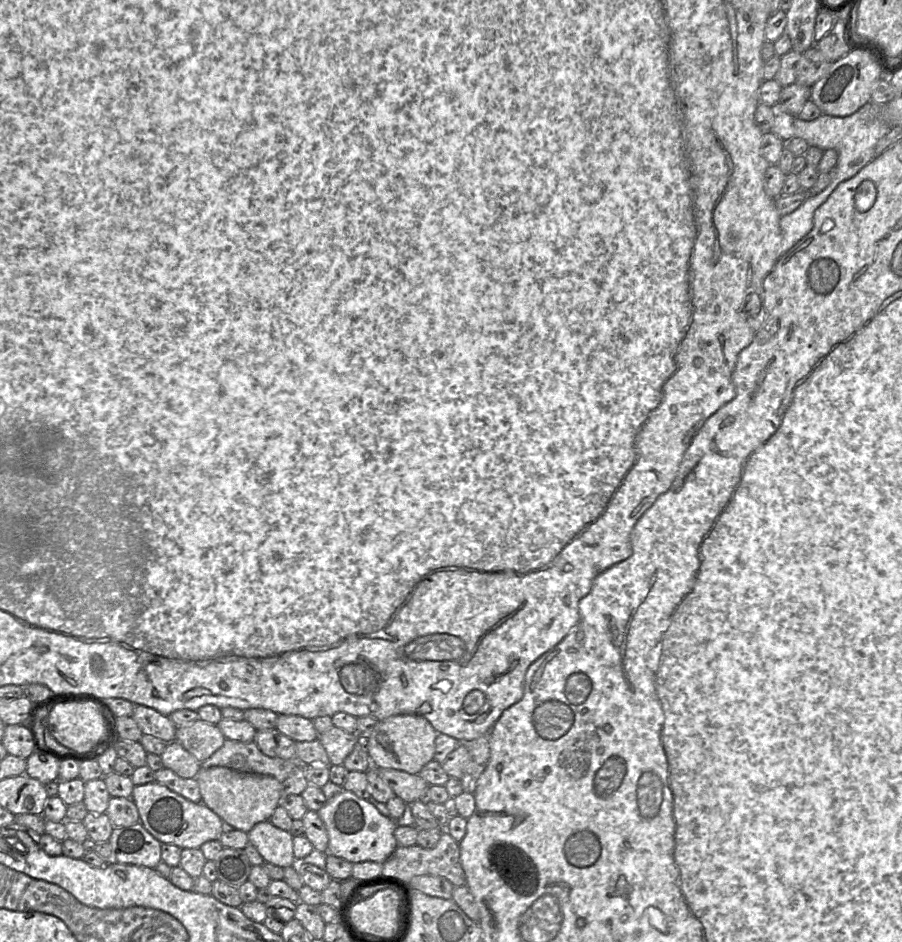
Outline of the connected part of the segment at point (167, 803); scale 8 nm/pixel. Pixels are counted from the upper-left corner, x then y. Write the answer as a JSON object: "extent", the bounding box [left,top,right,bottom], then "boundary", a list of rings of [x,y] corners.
{"extent":[131,781,223,848],"boundary":[[[156,781],[134,786],[131,799],[138,809],[140,823],[162,844],[200,848],[207,841],[219,840],[223,833],[222,819],[204,803],[194,803]]]}

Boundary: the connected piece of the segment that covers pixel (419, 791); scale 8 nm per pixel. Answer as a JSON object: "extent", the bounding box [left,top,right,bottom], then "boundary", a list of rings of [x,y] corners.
{"extent":[380,769,429,804],"boundary":[[[380,769],[380,776],[396,796],[406,804],[427,799],[429,784],[419,774],[410,774],[396,769]]]}

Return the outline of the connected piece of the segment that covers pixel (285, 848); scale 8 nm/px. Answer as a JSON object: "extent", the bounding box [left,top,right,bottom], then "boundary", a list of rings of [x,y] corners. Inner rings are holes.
{"extent":[248,821,296,868],"boundary":[[[263,821],[254,826],[248,832],[248,843],[258,850],[264,862],[281,868],[296,864],[293,836],[270,821]]]}

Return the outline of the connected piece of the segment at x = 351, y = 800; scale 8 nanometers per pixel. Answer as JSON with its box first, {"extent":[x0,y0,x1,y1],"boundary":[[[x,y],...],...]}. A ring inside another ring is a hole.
{"extent":[318,789,399,863],"boundary":[[[343,789],[326,801],[318,811],[328,833],[328,855],[343,858],[351,863],[373,861],[384,863],[399,846],[395,839],[397,821],[382,815],[368,800]]]}

